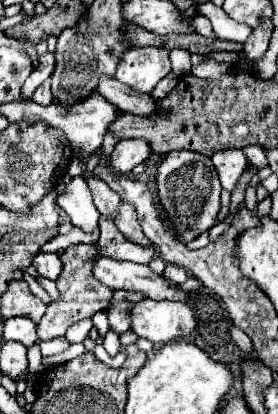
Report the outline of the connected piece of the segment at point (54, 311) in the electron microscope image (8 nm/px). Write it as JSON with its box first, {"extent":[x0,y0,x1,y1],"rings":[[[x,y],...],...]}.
{"extent":[39,245,113,341],"rings":[[[71,245],[61,255],[63,271],[56,281],[57,287],[61,291],[61,299],[47,305],[47,313],[39,321],[39,339],[41,341],[63,337],[65,331],[73,323],[77,323],[81,319],[89,319],[97,311],[107,309],[107,301],[113,297],[113,291],[107,289],[105,285],[99,285],[99,281],[95,281],[95,277],[91,277],[91,257],[97,257],[95,245]]]}

